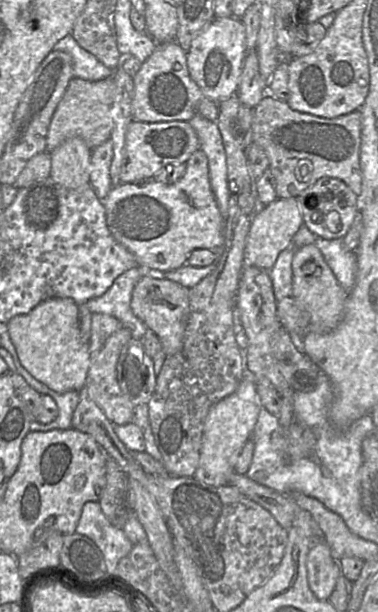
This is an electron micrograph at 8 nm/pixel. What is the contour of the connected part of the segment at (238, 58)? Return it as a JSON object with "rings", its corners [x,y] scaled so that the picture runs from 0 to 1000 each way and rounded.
{"rings":[[[616,26],[566,29],[548,47],[505,69],[505,77],[492,85],[500,123],[540,157],[579,168],[627,154],[653,85],[648,44],[638,31]]]}

